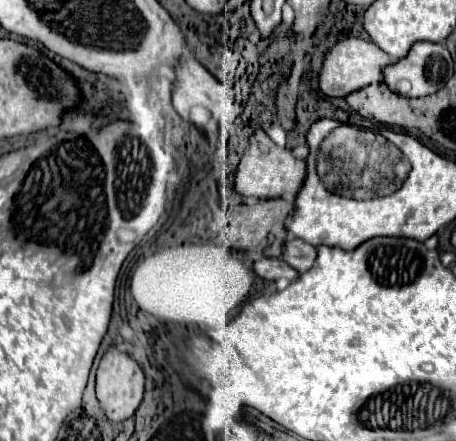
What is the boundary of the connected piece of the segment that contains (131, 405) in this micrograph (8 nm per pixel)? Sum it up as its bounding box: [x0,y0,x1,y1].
[97,345,145,421]

